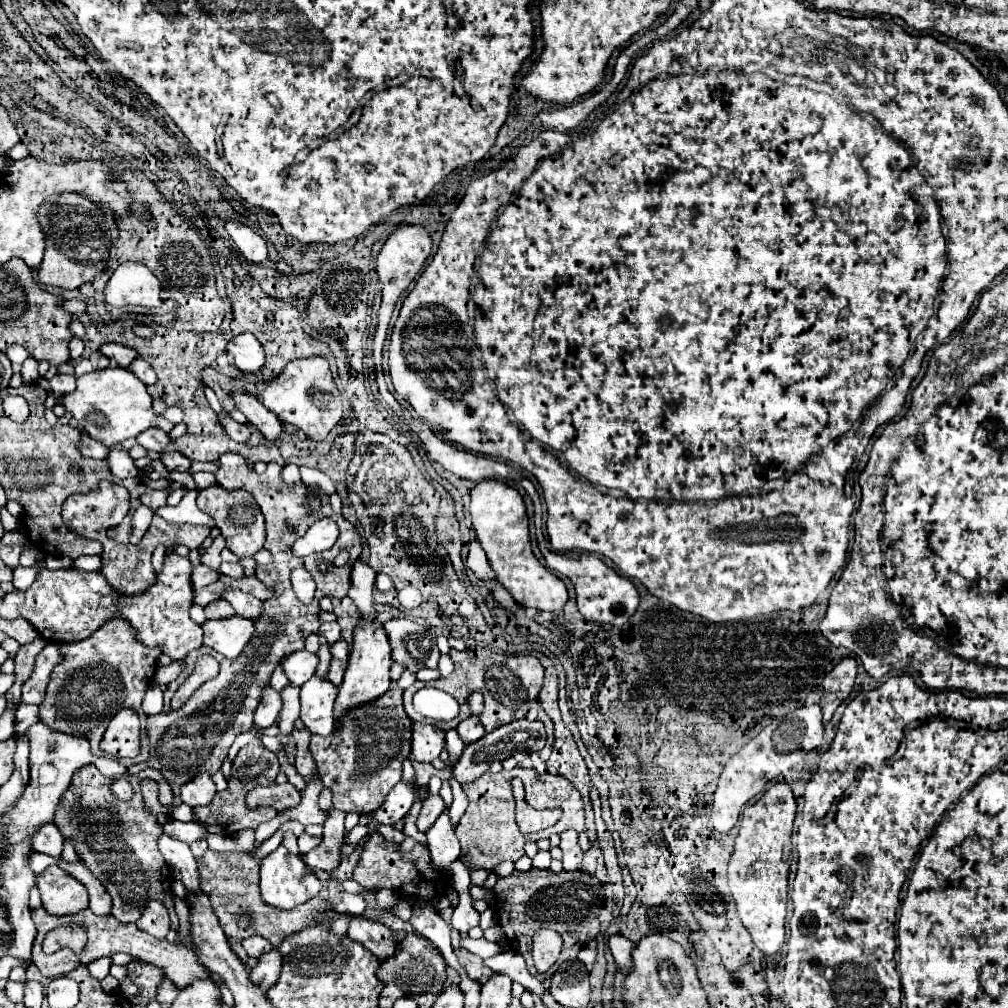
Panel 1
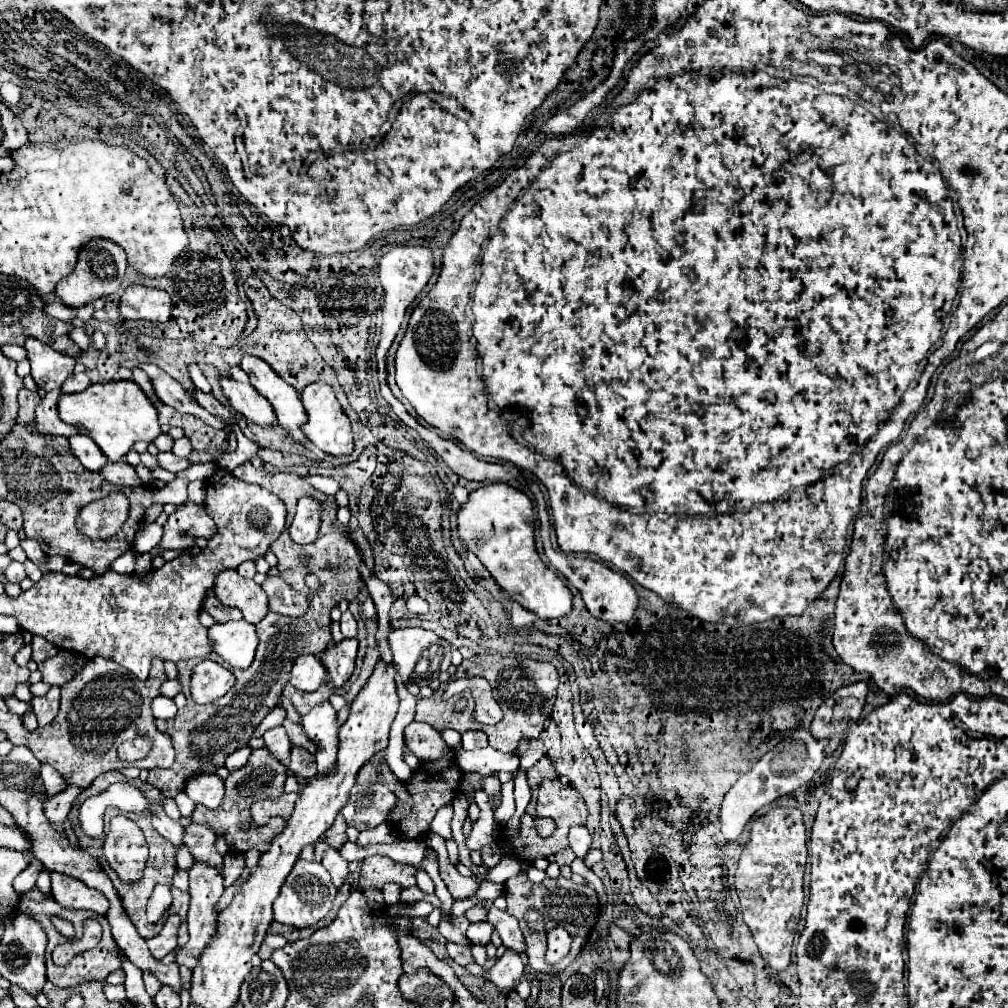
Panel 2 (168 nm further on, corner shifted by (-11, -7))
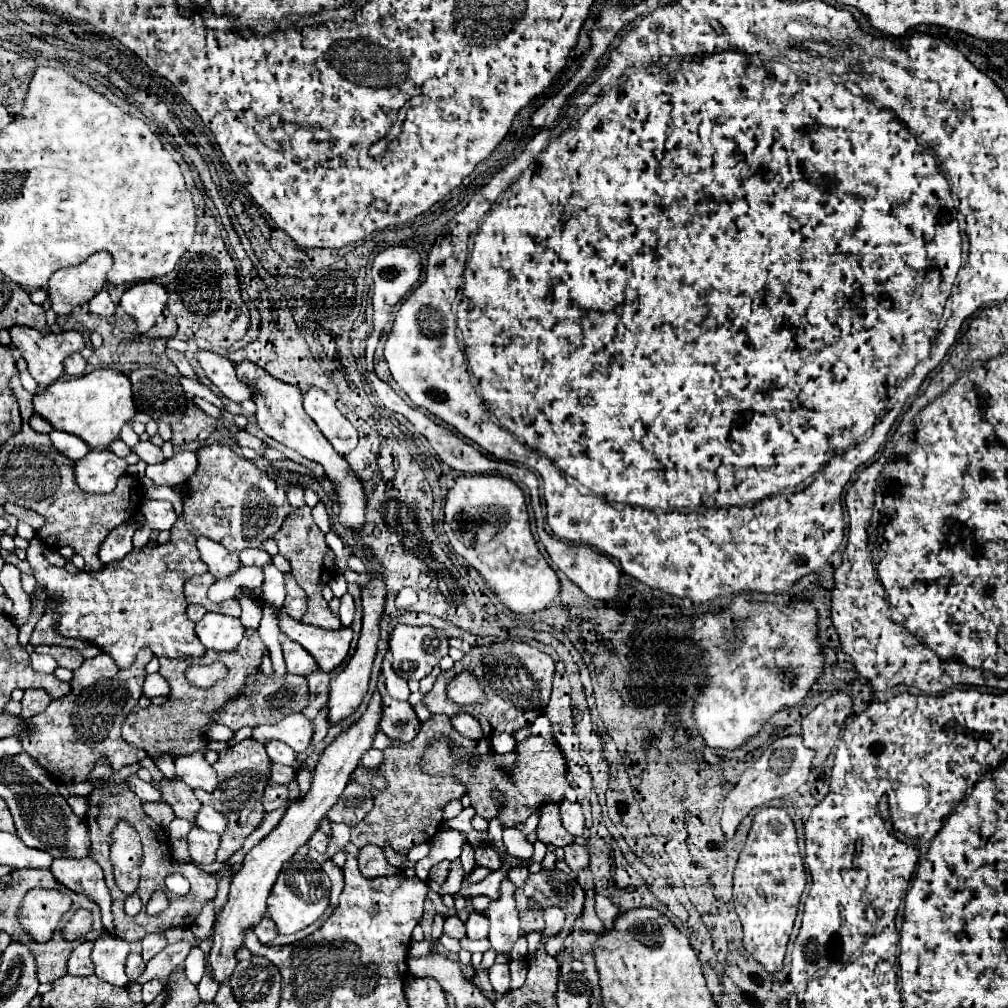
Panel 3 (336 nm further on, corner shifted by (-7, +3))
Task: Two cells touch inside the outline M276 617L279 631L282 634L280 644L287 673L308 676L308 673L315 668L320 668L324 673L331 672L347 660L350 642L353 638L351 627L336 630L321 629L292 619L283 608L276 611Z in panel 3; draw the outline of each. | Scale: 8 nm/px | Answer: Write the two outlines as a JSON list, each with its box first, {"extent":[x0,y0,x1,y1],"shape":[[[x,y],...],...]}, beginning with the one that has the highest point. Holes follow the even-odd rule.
[{"extent":[276,608,353,673],"shape":[[[283,608],[276,611],[276,617],[281,634],[302,645],[316,660],[317,668],[324,673],[331,672],[347,660],[353,638],[351,627],[321,629],[292,619]]]},{"extent":[280,635,317,676],"shape":[[[282,635],[280,644],[287,673],[308,676],[310,671],[317,668],[314,657],[296,641]]]}]

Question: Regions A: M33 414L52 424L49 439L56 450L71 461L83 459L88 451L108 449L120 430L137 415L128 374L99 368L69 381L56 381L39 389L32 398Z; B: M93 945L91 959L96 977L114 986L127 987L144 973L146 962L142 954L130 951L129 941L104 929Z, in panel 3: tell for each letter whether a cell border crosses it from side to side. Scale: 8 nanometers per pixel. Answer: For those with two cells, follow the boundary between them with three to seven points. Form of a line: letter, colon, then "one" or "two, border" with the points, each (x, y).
A: two, border (53, 430), (63, 430), (75, 434), (91, 449)
B: two, border (131, 952), (125, 958), (124, 963), (124, 973), (130, 981)

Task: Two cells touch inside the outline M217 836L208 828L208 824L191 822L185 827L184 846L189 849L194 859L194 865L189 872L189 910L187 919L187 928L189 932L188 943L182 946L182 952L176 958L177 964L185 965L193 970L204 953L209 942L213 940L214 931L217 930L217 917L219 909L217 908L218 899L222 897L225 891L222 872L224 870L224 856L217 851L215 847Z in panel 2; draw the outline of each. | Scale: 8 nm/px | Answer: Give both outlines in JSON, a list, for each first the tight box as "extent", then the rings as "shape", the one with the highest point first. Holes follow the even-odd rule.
[{"extent":[184,822,224,874],"shape":[[[191,822],[185,827],[184,846],[189,849],[196,863],[203,863],[222,874],[224,856],[215,847],[217,836],[208,828],[208,824]]]},{"extent":[176,863,225,970],"shape":[[[196,863],[189,872],[189,910],[187,919],[187,928],[189,932],[188,943],[182,946],[182,952],[176,958],[177,964],[185,965],[188,969],[193,970],[200,959],[201,954],[204,953],[205,948],[209,942],[213,940],[214,931],[217,930],[217,917],[219,909],[217,908],[218,899],[222,897],[225,891],[223,884],[223,876],[221,873],[203,865],[203,863]]]}]

